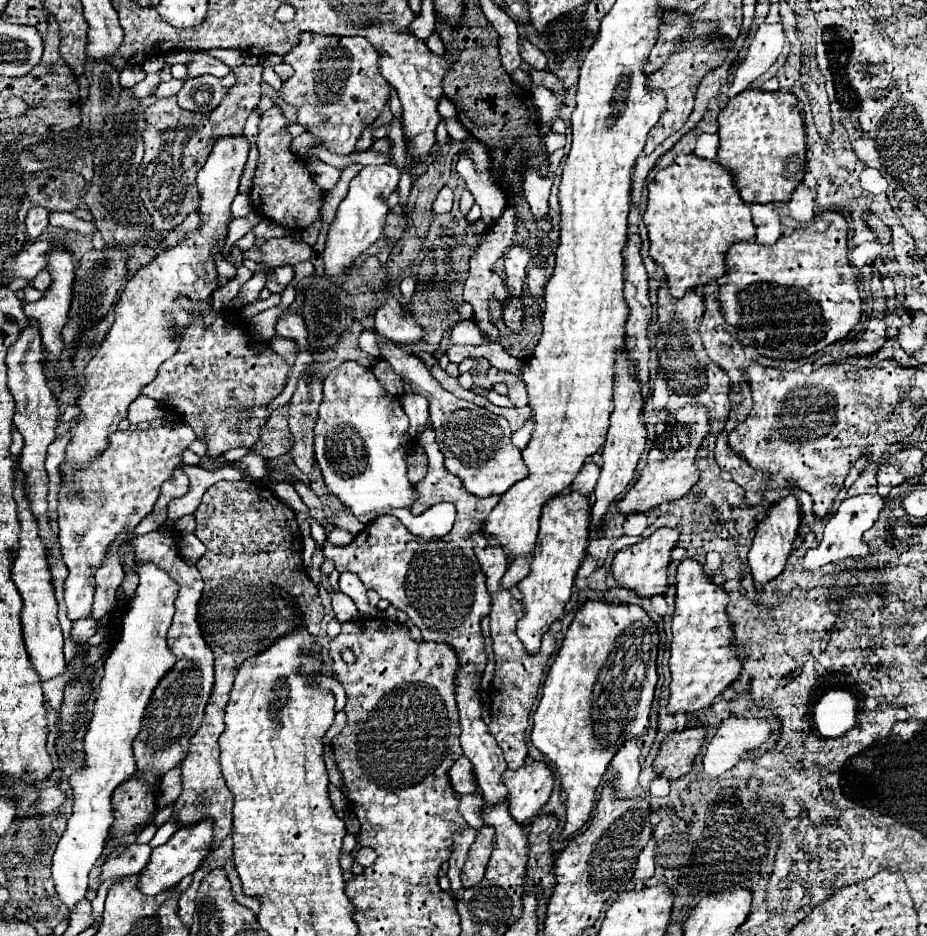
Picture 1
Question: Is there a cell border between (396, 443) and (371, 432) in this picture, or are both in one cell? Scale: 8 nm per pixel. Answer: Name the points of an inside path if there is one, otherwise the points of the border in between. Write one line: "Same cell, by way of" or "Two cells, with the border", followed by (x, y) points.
Same cell, by way of (383, 440)

